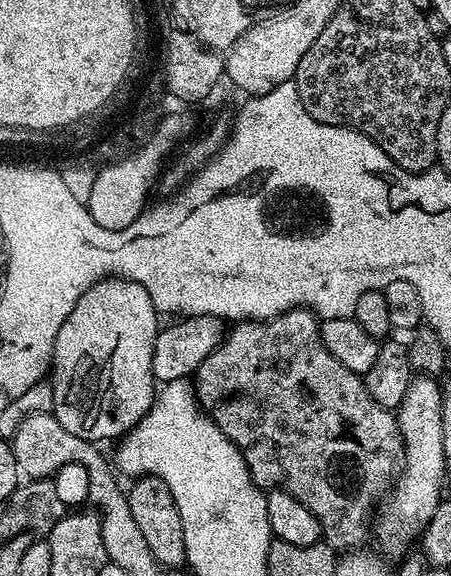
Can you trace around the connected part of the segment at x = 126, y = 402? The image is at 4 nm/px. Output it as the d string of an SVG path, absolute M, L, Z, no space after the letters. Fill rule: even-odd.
M113 276L104 278L96 284L92 284L92 288L88 288L84 292L84 296L80 296L80 300L76 300L76 308L72 308L72 312L66 317L56 336L52 363L52 385L54 388L52 413L56 420L60 420L60 424L64 424L64 428L68 428L68 432L72 432L72 436L80 436L95 444L102 444L105 438L118 440L125 436L149 412L156 393L156 383L152 372L152 352L160 329L158 318L160 319L160 312L152 304L152 296L148 296L148 292L144 292L144 288L139 282L132 282L129 278L115 278Z

